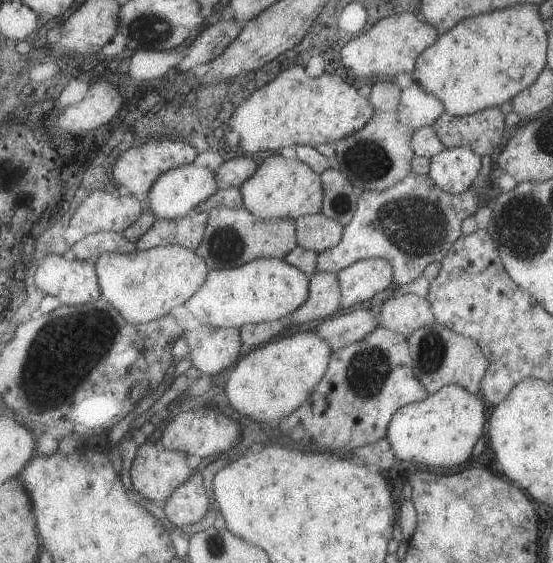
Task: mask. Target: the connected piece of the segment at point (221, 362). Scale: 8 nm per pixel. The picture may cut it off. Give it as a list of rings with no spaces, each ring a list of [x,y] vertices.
[[[205,325],[193,329],[185,336],[193,347],[196,368],[205,374],[219,374],[238,364],[247,350],[242,337],[242,328],[217,328]]]

